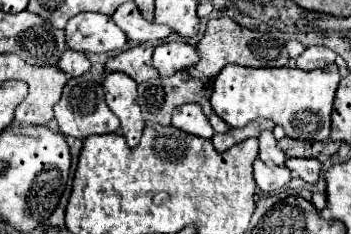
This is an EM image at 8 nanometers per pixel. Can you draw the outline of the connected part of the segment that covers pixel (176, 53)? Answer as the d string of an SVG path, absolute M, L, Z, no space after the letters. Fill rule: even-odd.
M184 41L178 43L162 43L154 49L152 63L158 69L160 77L170 77L180 69L188 69L198 61L198 51L194 45L188 45Z

